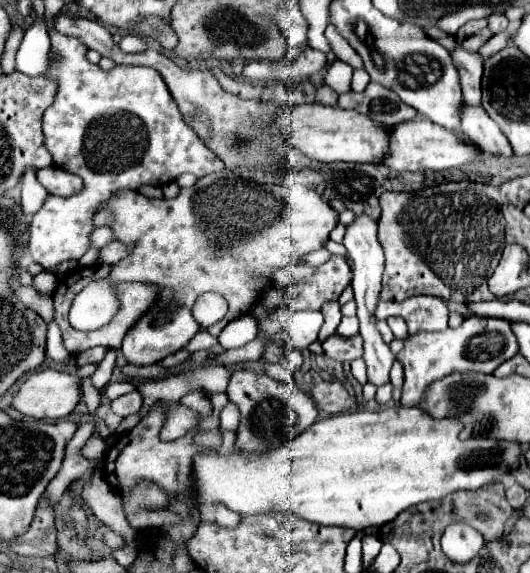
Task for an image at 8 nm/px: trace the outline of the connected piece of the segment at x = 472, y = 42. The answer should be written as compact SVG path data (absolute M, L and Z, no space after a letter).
M486 28L486 30L480 30L480 32L476 32L476 34L468 36L468 38L464 38L460 46L462 46L464 50L468 50L468 52L478 52L478 48L480 48L490 36L492 36L492 32Z

